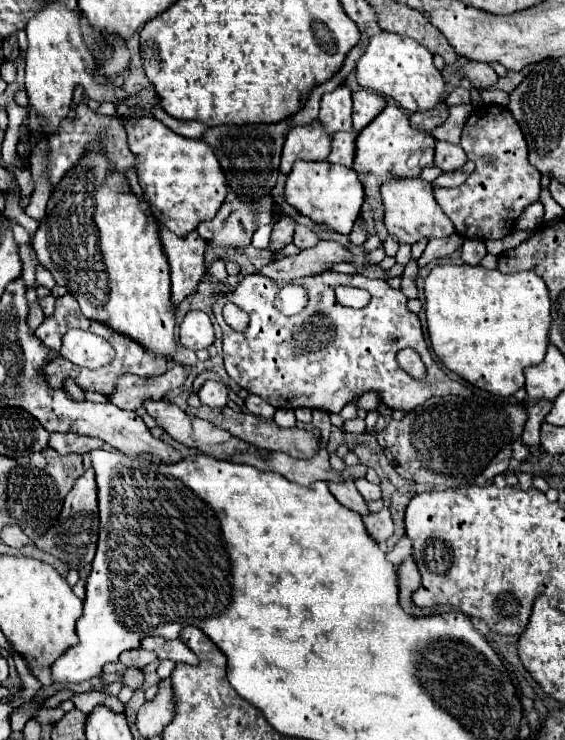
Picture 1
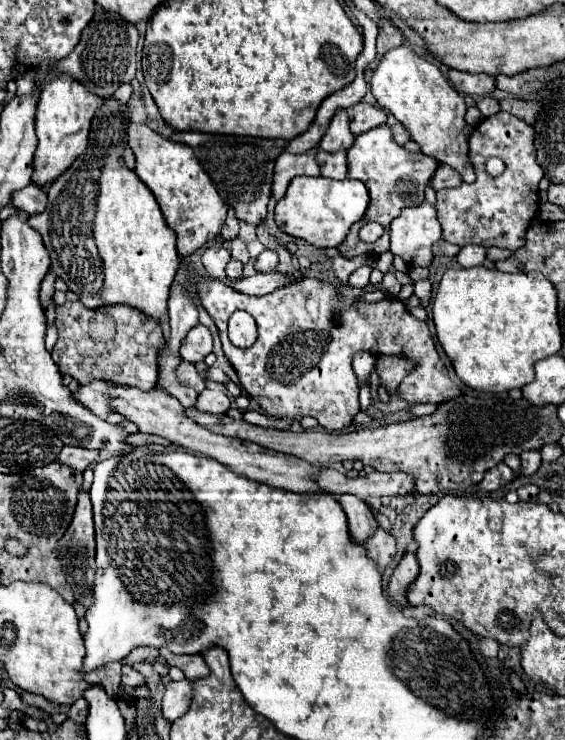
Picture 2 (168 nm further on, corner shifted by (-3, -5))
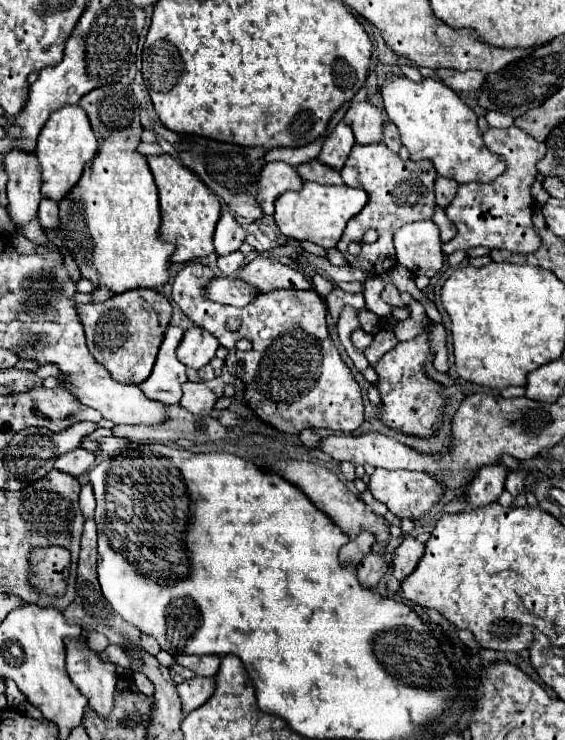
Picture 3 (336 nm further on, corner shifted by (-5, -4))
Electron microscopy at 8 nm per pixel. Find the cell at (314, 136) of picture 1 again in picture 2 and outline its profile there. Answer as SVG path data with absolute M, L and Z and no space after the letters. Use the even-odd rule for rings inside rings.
M312 149L302 155L292 155L292 153L282 153L276 159L274 165L274 179L272 179L272 197L280 201L286 195L286 189L290 181L298 175L308 175L308 177L318 177L320 175L320 165L316 163L316 151Z

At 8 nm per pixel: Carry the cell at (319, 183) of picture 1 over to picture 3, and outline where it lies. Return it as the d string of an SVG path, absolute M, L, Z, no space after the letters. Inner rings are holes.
M306 182L302 190L288 192L276 200L274 220L280 232L294 240L308 240L326 250L334 248L348 224L366 204L366 192L362 188L342 186L324 186L318 182Z

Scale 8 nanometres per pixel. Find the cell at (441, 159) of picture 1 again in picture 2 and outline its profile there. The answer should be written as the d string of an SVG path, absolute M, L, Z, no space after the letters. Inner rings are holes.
M440 165L440 167L436 169L432 181L430 181L430 185L432 185L434 191L440 191L440 189L444 189L444 187L458 187L460 183L462 183L460 175L458 175L454 169L446 167L446 165Z

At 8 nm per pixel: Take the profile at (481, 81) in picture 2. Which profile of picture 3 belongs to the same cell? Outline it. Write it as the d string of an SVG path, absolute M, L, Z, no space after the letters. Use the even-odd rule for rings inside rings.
M440 68L438 70L438 76L440 80L450 86L452 90L456 92L468 92L468 90L478 90L484 80L486 80L486 74L480 72L480 70L468 70L468 72L456 72L456 70L450 70L450 68Z

